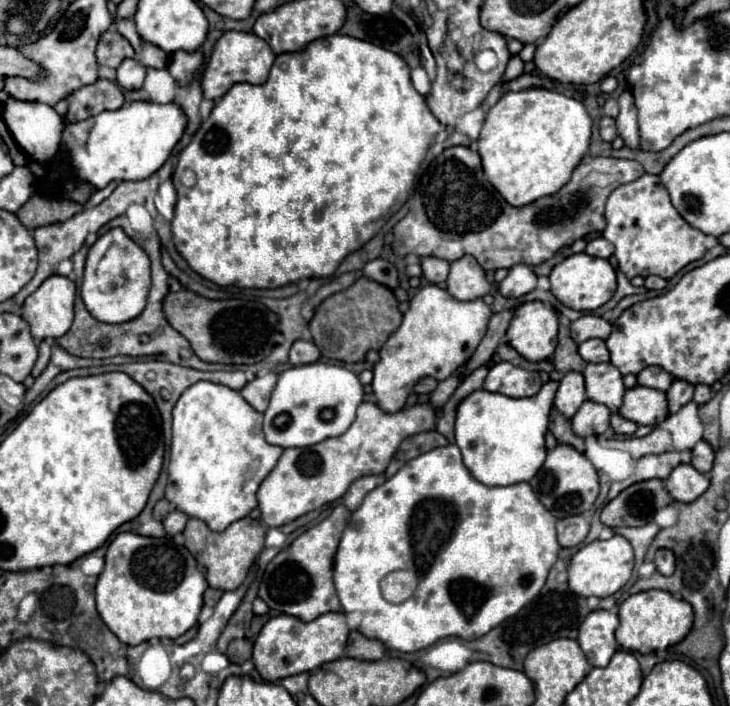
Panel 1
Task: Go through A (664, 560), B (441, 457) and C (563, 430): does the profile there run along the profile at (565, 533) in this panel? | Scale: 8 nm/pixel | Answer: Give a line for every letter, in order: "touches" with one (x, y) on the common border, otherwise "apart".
A: apart
B: touches (556, 535)
C: apart

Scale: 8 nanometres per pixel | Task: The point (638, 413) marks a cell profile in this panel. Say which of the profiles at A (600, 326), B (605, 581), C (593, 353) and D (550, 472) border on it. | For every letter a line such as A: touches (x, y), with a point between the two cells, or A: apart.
A: apart
B: apart
C: apart
D: apart

